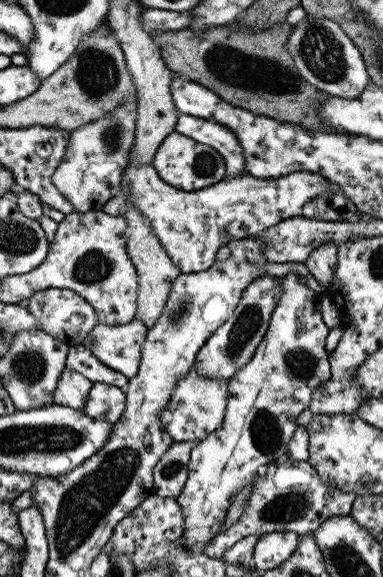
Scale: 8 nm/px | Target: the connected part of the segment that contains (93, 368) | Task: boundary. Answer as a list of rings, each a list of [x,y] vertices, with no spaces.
[[[82,344],[68,347],[66,368],[86,377],[91,383],[105,383],[125,390],[129,382],[129,379],[123,374],[102,364]]]

